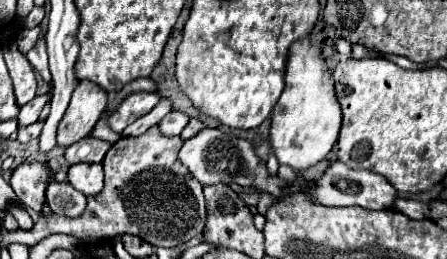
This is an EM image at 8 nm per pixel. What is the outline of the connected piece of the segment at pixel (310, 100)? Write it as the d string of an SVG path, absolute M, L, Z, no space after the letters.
M298 41L290 47L284 83L284 91L270 117L270 147L280 165L288 165L296 175L302 175L318 161L326 159L336 145L342 125L342 111L336 101L334 81L330 79L324 59L320 57L320 49L312 43Z

